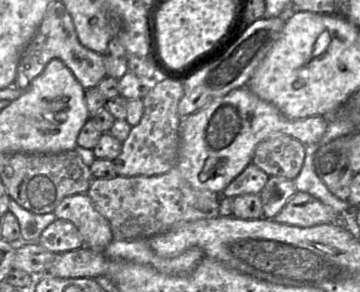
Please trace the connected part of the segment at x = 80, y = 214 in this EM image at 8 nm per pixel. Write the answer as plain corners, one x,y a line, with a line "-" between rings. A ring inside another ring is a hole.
86,193
65,197
54,209
53,213
57,219
72,222
82,235
84,246
95,252
104,252
106,247
114,240
110,224
96,210
90,197

